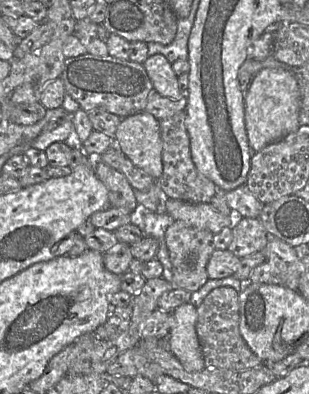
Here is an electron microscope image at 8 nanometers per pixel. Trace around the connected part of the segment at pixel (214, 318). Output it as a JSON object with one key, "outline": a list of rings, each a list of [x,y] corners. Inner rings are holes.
{"outline":[[[232,287],[213,289],[197,308],[196,333],[206,369],[244,371],[264,365],[242,338],[239,330],[239,294]]]}

